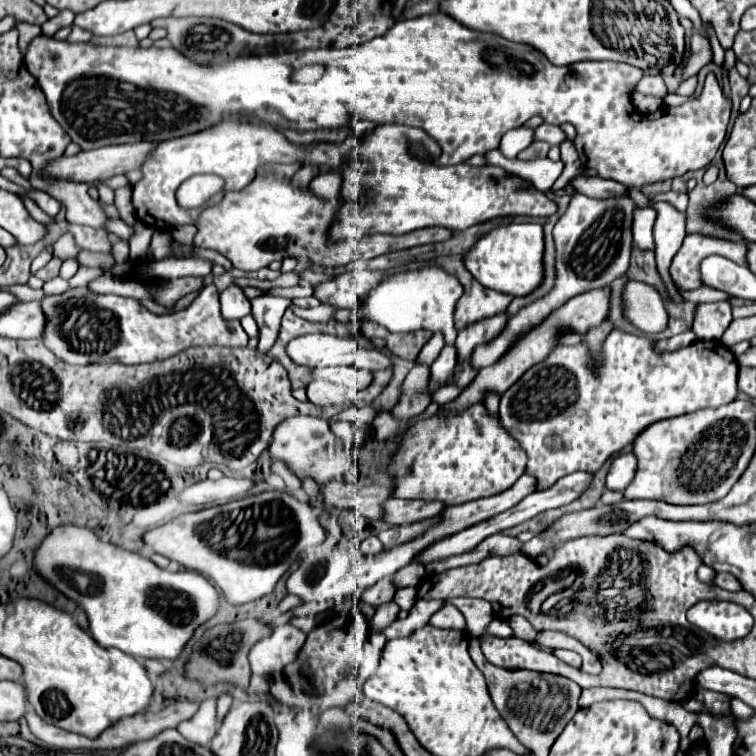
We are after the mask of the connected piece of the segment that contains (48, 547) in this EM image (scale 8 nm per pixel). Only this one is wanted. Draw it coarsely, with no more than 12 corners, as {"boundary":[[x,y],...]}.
{"boundary":[[60,526],[36,570],[138,660],[176,660],[220,606],[92,530]]}

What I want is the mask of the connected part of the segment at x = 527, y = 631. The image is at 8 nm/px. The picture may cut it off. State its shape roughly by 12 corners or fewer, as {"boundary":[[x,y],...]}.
{"boundary":[[524,616],[508,618],[514,636],[534,642],[538,632]]}

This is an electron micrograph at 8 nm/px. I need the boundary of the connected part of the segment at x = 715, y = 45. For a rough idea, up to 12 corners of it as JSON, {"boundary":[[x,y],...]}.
{"boundary":[[707,27],[712,46],[713,61],[721,66],[725,50],[721,47],[714,29]]}

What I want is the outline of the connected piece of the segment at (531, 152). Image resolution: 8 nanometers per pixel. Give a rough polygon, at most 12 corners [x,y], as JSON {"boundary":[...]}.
{"boundary":[[532,142],[518,154],[520,160],[546,158],[550,144]]}

